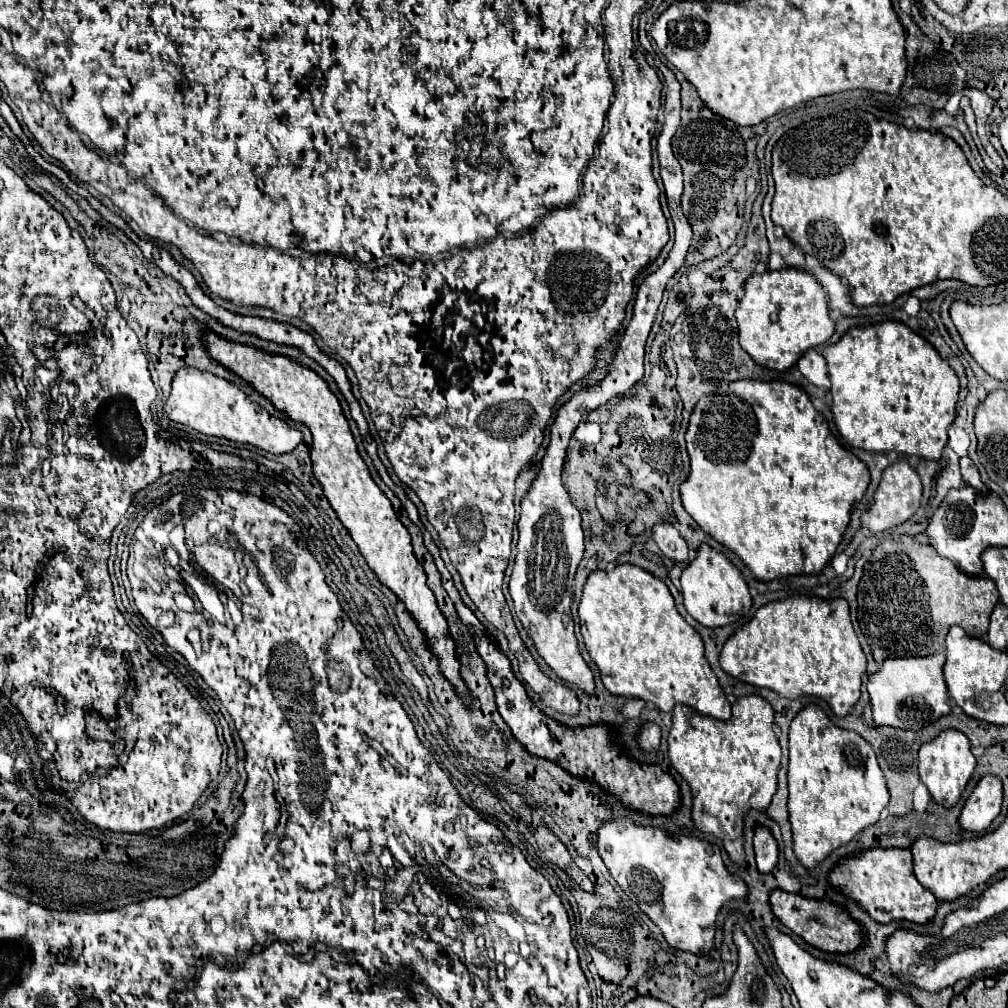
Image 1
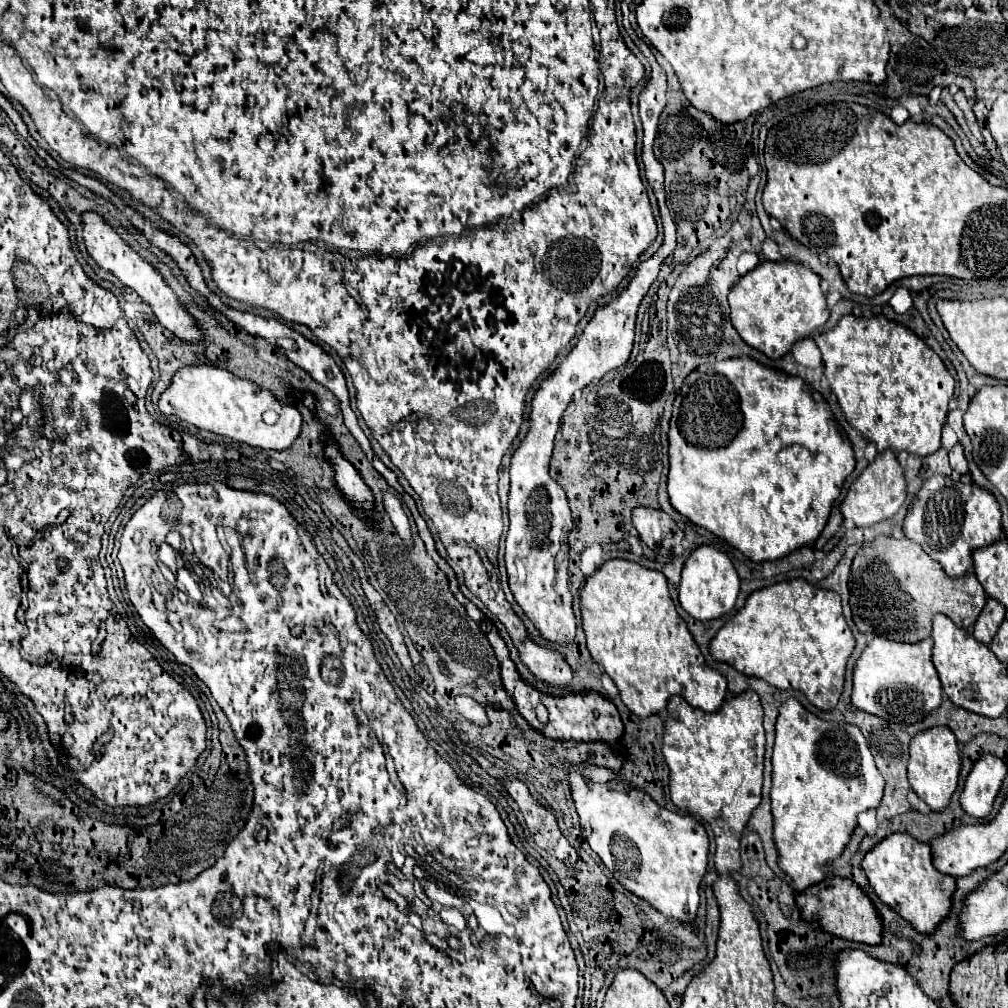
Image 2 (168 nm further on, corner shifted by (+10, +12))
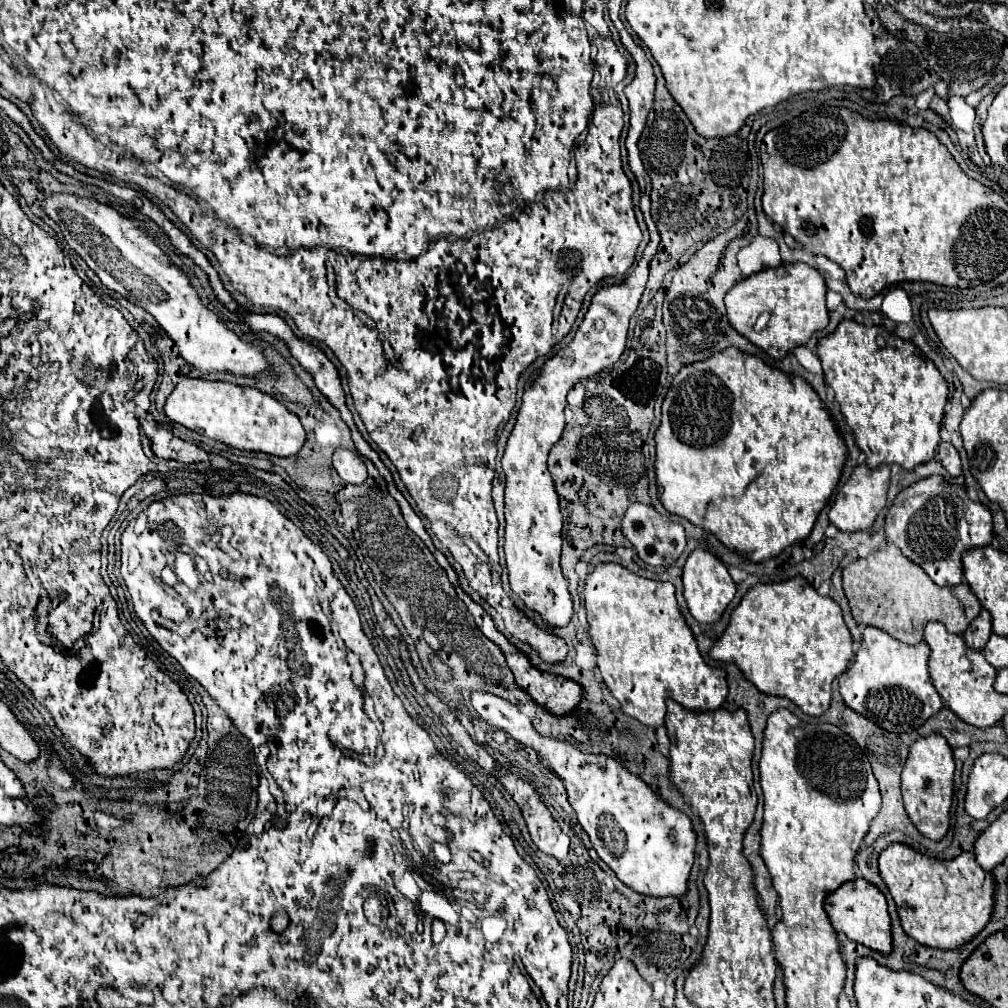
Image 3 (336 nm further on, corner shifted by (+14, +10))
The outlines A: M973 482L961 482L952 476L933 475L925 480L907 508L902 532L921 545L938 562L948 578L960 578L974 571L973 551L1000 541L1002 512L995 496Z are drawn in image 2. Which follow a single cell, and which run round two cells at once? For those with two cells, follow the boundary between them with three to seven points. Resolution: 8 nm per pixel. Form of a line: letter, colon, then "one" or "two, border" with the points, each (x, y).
A: one

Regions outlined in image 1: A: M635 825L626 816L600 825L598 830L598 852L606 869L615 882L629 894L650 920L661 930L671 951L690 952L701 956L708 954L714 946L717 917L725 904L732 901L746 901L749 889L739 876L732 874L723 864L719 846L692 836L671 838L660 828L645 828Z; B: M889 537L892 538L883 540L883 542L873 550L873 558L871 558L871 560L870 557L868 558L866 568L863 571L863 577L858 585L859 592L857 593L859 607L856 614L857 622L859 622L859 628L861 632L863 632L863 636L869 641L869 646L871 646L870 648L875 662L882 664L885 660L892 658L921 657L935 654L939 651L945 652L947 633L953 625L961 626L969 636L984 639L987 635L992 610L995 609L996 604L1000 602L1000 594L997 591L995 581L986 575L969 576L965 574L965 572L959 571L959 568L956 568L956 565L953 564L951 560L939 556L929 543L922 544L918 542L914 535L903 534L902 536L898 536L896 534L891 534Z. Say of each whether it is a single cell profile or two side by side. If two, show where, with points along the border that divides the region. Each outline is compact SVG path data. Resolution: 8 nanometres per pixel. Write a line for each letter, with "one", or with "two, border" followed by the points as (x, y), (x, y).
A: one
B: one

